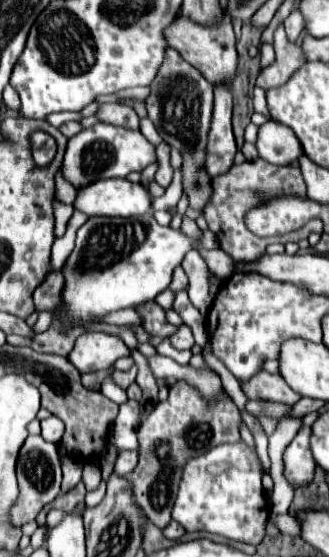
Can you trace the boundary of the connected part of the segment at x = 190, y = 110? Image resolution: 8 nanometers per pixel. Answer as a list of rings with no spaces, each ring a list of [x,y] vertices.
[[[167,48],[165,60],[159,66],[159,72],[149,84],[149,88],[151,92],[145,98],[147,114],[151,122],[155,124],[157,132],[161,132],[161,138],[173,148],[181,150],[183,190],[189,194],[191,208],[203,210],[211,196],[211,176],[205,172],[203,160],[205,160],[205,140],[209,134],[211,112],[213,112],[213,84],[209,84],[197,68],[185,62],[179,56],[179,52],[175,52],[173,48]]]

